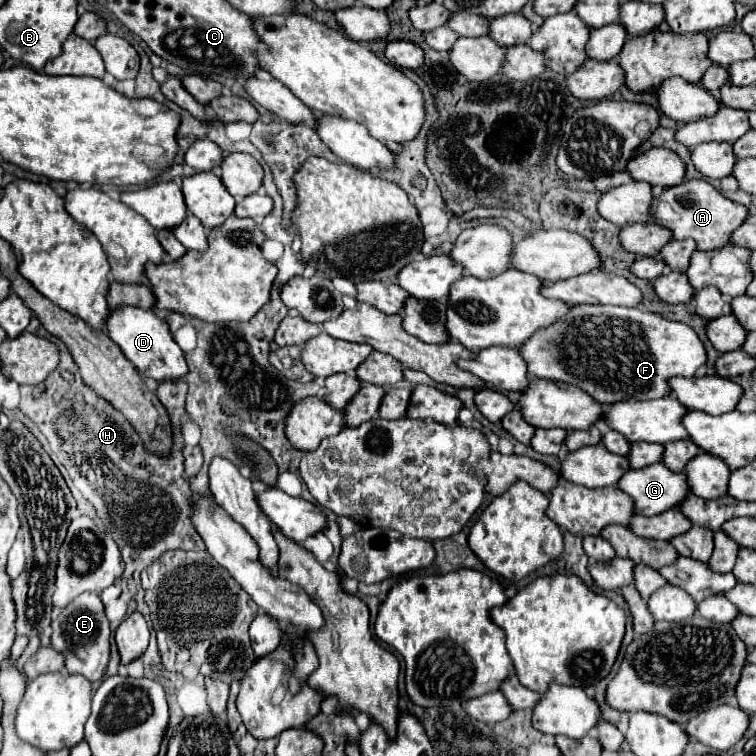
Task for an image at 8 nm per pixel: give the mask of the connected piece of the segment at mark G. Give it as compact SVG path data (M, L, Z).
M661 462L647 466L647 470L627 470L617 488L633 498L633 512L641 516L661 514L689 494L685 474L675 474Z

